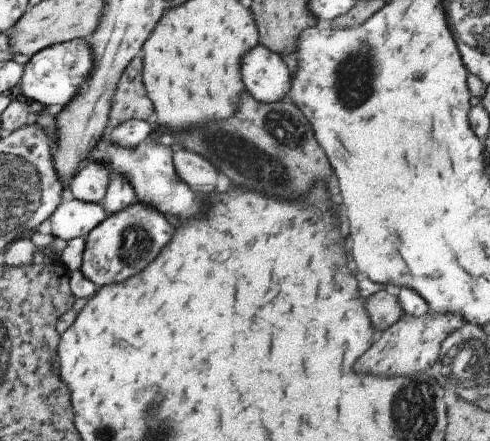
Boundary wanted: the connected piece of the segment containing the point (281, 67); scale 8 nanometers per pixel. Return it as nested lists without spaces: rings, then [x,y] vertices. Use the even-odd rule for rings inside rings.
[[[257,43],[244,54],[240,71],[245,90],[255,100],[262,103],[287,100],[286,94],[292,85],[292,74],[281,55]]]

